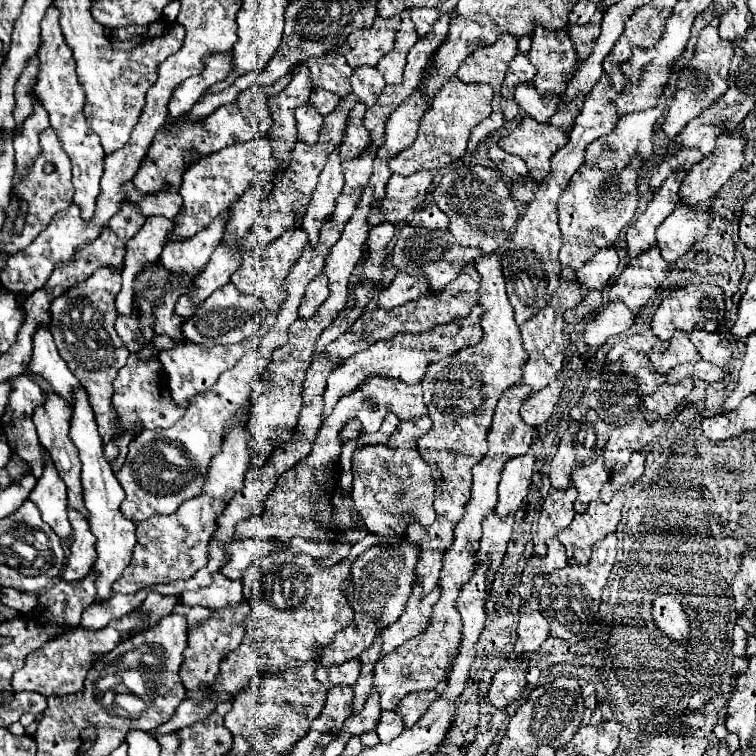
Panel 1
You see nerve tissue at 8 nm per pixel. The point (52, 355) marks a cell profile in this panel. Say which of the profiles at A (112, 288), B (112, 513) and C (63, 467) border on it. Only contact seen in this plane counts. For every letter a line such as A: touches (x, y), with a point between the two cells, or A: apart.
A: touches (63, 358)
B: touches (74, 398)
C: touches (50, 387)

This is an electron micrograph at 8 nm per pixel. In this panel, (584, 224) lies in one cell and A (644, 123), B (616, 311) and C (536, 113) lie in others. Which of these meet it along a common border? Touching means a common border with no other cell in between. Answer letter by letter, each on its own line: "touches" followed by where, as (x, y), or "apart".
A: touches (606, 169)
B: apart
C: apart

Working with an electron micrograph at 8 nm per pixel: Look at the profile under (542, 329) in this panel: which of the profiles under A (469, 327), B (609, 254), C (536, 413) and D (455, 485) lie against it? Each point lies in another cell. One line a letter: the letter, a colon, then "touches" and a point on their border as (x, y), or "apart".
A: apart
B: touches (577, 280)
C: touches (541, 389)
D: touches (526, 353)

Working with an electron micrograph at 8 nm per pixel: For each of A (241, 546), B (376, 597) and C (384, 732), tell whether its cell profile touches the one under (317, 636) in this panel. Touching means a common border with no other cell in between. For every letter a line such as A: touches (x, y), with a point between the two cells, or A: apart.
A: touches (251, 564)
B: touches (337, 632)
C: apart

